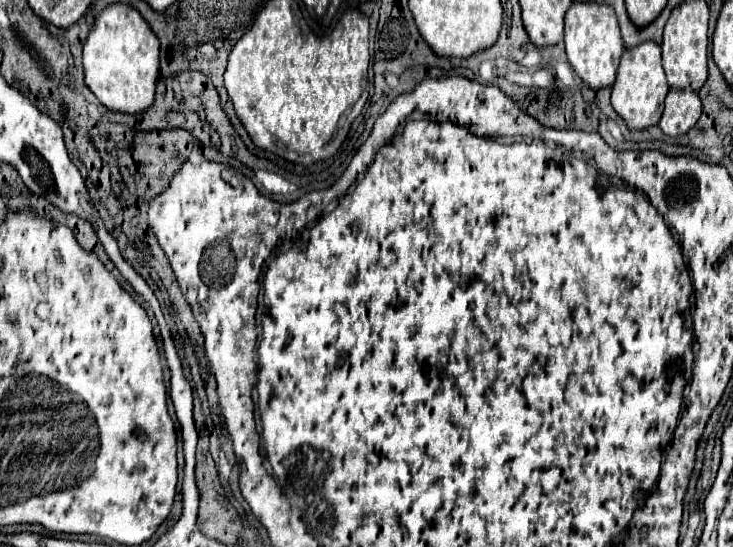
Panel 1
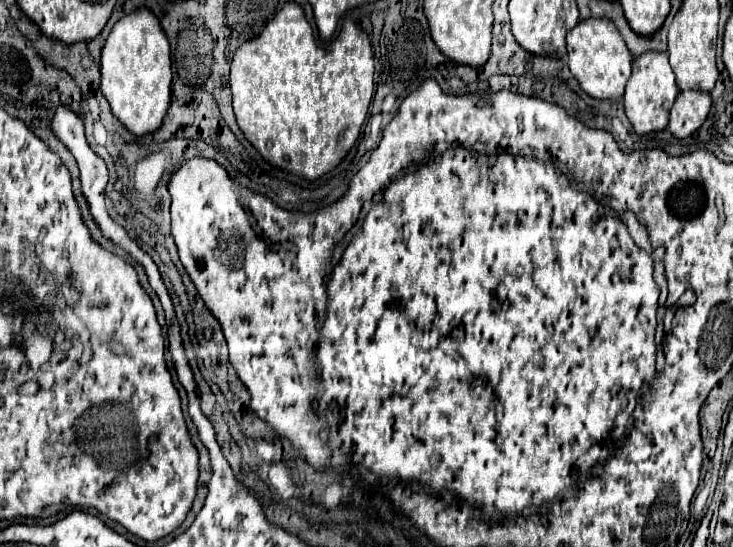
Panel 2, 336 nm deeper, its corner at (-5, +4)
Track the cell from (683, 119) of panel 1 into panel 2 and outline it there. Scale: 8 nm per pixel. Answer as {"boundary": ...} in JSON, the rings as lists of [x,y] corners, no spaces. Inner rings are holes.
{"boundary":[[[680,91],[672,109],[668,129],[676,137],[688,137],[706,121],[712,99],[704,91]]]}

